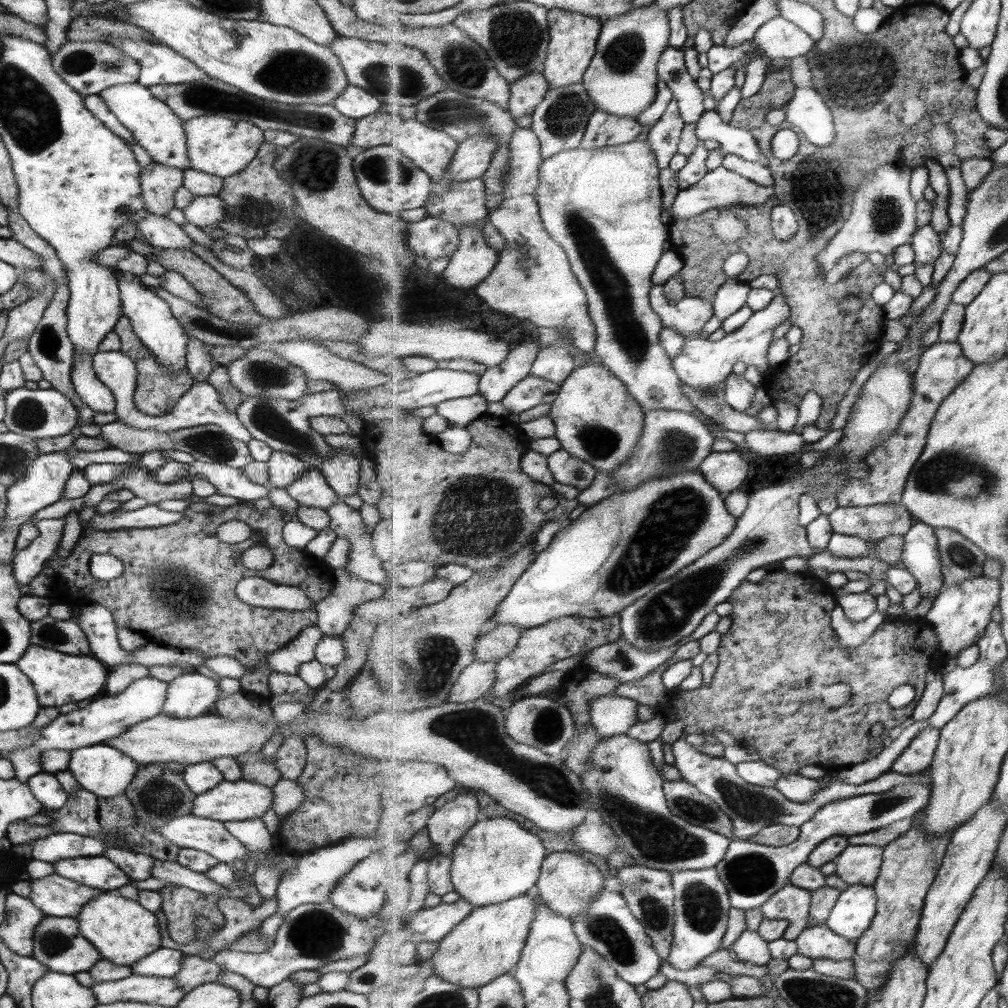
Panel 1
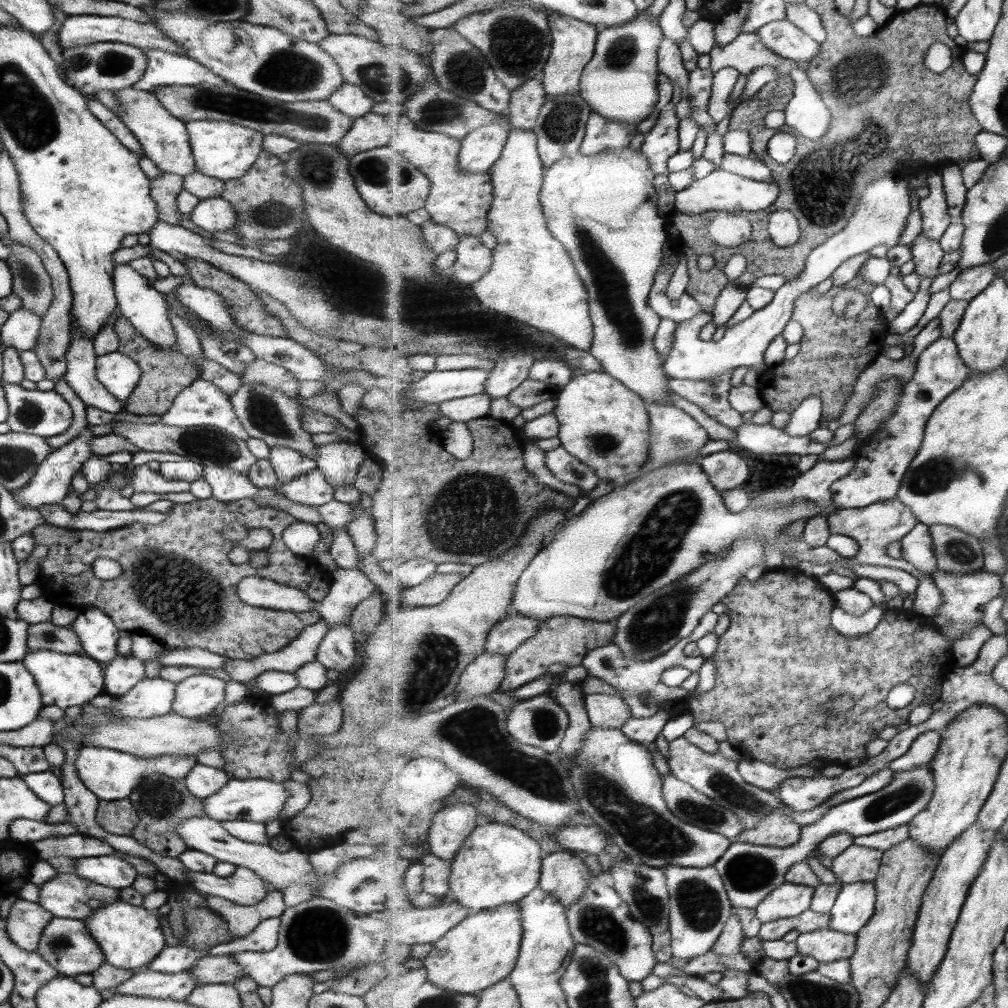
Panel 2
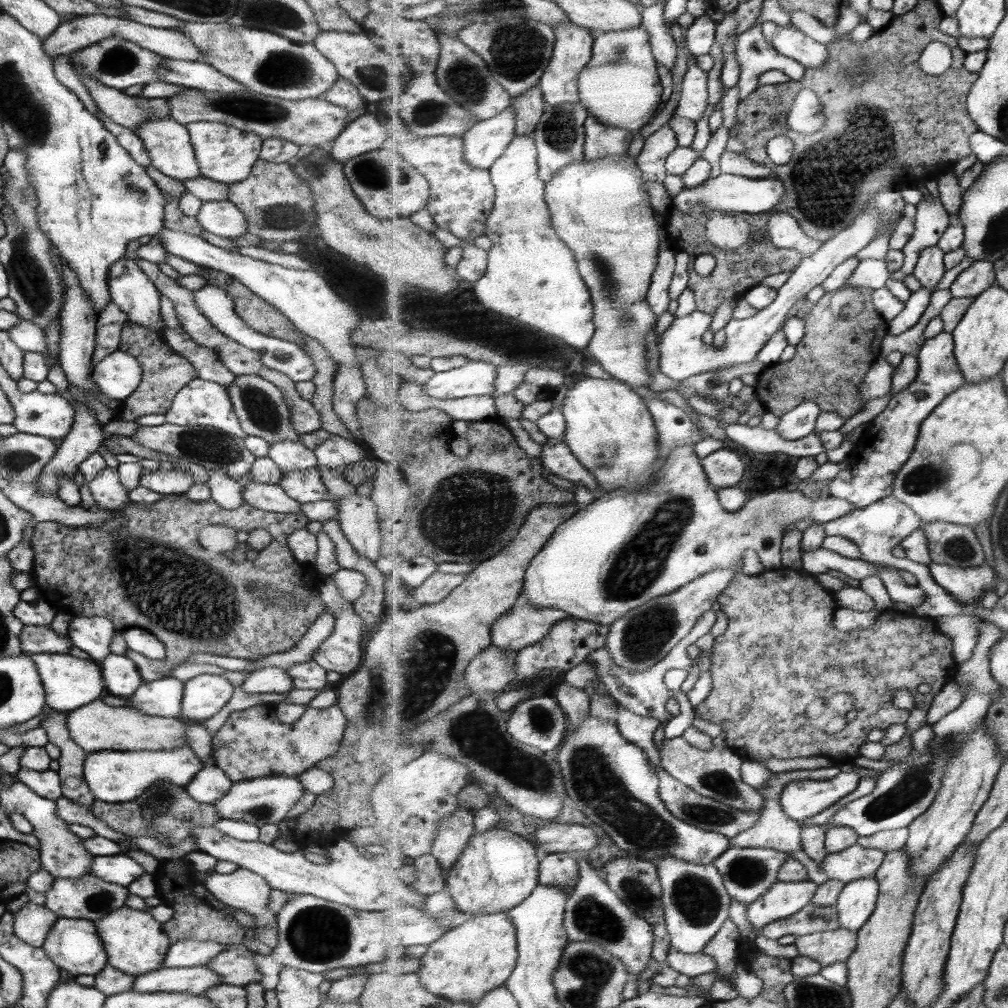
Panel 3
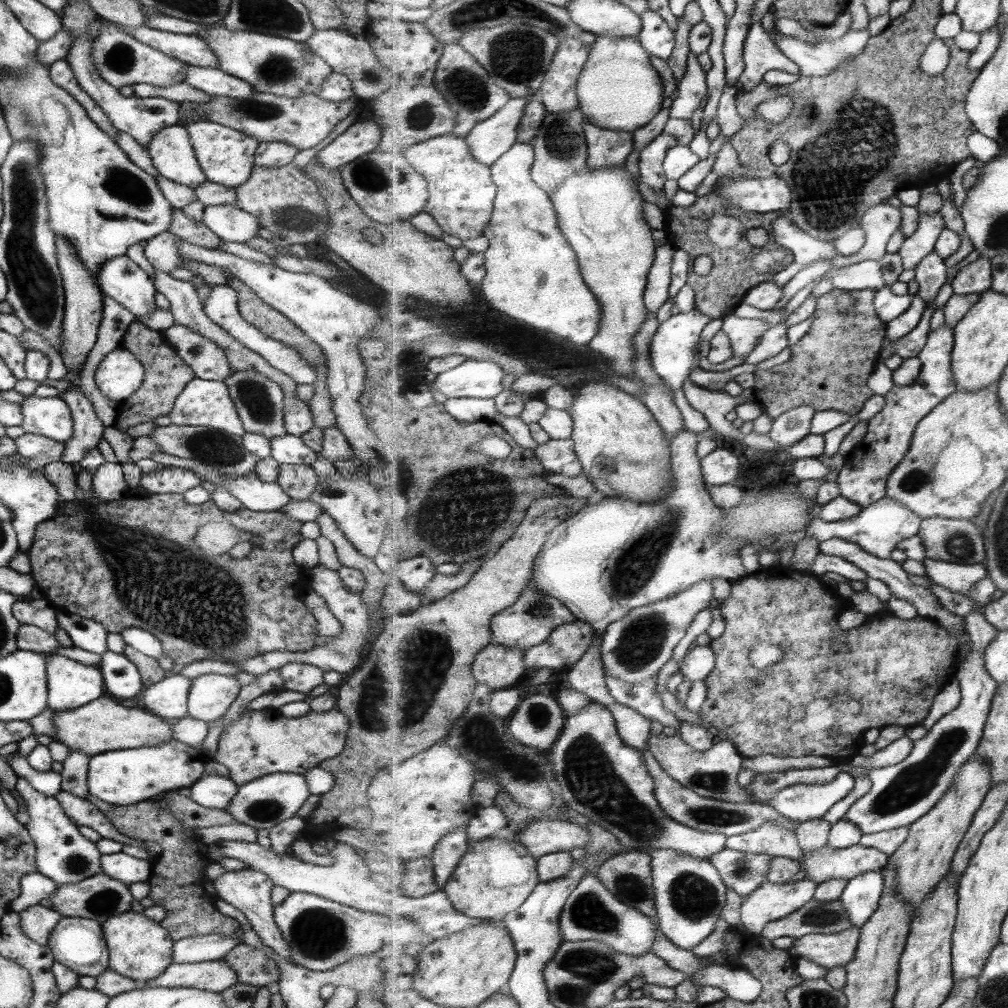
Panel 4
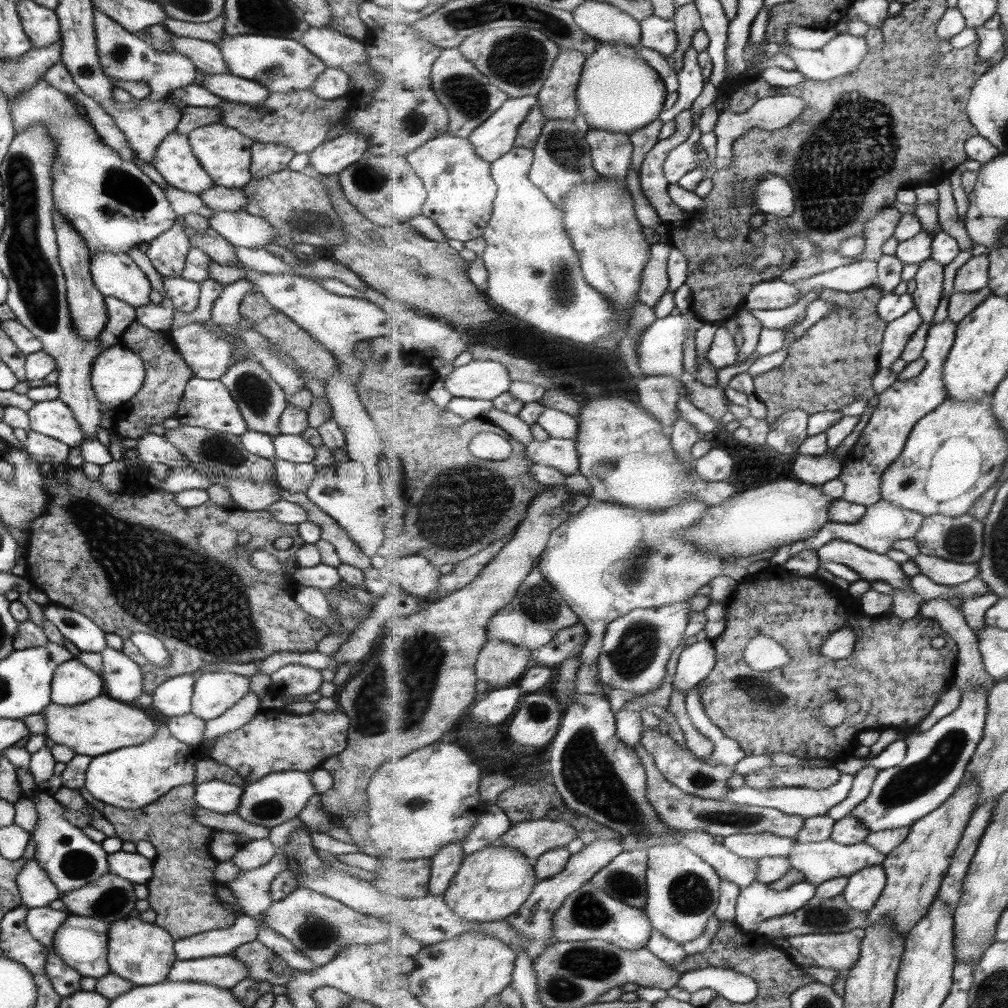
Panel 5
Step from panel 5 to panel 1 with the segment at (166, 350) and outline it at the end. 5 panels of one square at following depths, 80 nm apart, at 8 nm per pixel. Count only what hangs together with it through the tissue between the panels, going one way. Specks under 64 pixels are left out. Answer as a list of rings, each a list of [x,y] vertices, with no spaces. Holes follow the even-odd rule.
[[[121,315],[117,318],[112,331],[120,341],[118,351],[128,356],[135,363],[137,369],[136,385],[132,396],[135,408],[147,416],[161,416],[169,413],[179,397],[186,393],[194,383],[189,371],[186,367],[180,368],[176,373],[167,370],[153,354],[149,354],[149,350],[139,341],[126,316]]]

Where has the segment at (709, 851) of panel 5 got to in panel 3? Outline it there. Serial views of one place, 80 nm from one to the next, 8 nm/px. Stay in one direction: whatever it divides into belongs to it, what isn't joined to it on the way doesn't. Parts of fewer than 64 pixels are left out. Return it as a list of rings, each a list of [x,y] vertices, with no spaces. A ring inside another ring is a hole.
[[[731,845],[713,863],[720,870],[732,898],[749,906],[760,896],[763,896],[763,893],[767,892],[767,889],[772,884],[775,884],[775,881],[779,881],[780,868],[791,857],[788,852],[779,852],[771,848],[751,848]]]

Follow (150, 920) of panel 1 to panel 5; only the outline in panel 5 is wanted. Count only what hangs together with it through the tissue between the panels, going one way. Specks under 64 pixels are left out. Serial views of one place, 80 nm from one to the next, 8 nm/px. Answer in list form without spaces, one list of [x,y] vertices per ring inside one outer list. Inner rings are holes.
[[[128,915],[109,923],[107,936],[106,959],[111,973],[137,986],[149,986],[166,980],[171,965],[176,961],[174,940],[166,930]]]

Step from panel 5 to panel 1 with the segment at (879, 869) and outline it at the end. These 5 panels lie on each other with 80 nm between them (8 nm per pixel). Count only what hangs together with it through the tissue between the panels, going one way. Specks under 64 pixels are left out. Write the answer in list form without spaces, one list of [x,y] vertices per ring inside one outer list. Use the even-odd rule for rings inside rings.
[[[849,885],[831,911],[826,925],[837,934],[857,944],[871,926],[878,911],[878,896],[874,885]]]

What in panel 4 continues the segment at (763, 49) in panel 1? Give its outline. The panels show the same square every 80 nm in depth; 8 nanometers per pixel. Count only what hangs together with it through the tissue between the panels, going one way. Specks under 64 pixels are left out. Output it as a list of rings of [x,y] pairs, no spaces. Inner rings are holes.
[[[769,10],[765,12],[763,20],[759,20],[761,24],[768,30],[768,33],[772,36],[773,40],[777,43],[777,46],[781,49],[781,52],[785,56],[791,58],[793,63],[796,63],[801,68],[802,76],[827,76],[833,75],[845,61],[849,61],[849,58],[861,56],[863,50],[867,48],[869,41],[873,38],[868,27],[863,31],[851,30],[841,38],[835,40],[821,40],[818,42],[803,42],[798,38],[787,36],[778,30],[776,26],[776,18],[774,11]]]

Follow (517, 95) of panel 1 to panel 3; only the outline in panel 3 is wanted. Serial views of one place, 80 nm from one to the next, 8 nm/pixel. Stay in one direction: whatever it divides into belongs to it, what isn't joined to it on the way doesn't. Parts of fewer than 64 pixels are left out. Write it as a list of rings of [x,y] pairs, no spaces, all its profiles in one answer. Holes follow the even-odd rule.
[[[539,86],[531,88],[525,95],[514,98],[512,103],[516,110],[515,128],[519,136],[533,136],[537,125],[545,114],[547,103]]]

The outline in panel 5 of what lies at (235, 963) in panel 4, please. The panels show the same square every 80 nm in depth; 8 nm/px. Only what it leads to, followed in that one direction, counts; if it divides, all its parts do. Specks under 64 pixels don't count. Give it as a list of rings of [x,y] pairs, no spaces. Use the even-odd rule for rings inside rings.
[[[257,939],[238,946],[231,955],[244,962],[248,977],[251,979],[284,986],[294,973],[281,957],[263,946]]]

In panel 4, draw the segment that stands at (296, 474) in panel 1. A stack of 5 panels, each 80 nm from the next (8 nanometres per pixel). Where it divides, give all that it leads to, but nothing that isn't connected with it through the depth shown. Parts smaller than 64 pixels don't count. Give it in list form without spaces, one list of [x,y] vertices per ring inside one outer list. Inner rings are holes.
[[[285,433],[270,440],[270,456],[278,464],[308,464],[316,458],[316,452],[309,449],[301,437]]]

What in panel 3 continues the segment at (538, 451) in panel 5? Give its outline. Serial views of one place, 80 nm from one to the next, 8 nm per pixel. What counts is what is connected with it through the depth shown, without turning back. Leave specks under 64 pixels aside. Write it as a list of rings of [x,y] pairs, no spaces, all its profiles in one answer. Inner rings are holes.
[[[565,440],[559,441],[555,446],[545,444],[542,450],[541,461],[548,471],[561,478],[574,483],[584,484],[587,488],[594,491],[600,490],[599,481],[573,454]]]

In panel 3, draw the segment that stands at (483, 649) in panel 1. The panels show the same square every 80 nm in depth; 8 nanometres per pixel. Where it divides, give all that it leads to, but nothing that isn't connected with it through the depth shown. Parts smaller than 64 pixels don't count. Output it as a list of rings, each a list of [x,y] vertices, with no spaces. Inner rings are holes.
[[[521,596],[514,608],[499,618],[492,626],[492,638],[497,648],[519,651],[546,638],[557,622],[569,619],[563,610],[533,608],[525,596]]]

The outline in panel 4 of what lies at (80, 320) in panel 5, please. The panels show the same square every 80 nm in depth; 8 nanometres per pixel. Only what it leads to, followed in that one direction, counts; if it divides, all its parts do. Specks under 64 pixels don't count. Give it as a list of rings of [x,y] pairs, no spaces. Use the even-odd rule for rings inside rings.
[[[57,235],[54,239],[56,263],[64,290],[64,317],[59,354],[61,354],[67,371],[79,373],[83,362],[85,362],[86,354],[96,342],[101,320],[103,294],[96,287],[90,272],[84,267],[83,263],[80,263],[82,260],[72,249],[72,244],[64,236]]]

